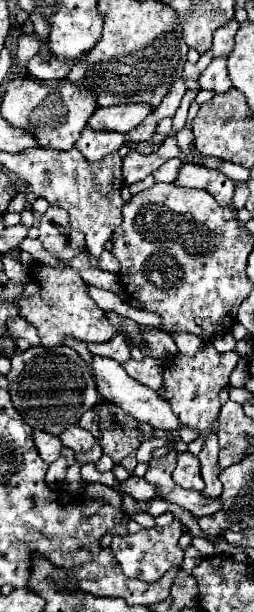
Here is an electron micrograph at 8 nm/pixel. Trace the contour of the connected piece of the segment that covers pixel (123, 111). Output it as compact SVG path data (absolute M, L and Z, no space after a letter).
M145 103L99 107L99 109L91 115L91 119L87 121L87 127L93 127L95 131L129 133L129 131L135 129L149 113L151 113L151 107L147 107Z

